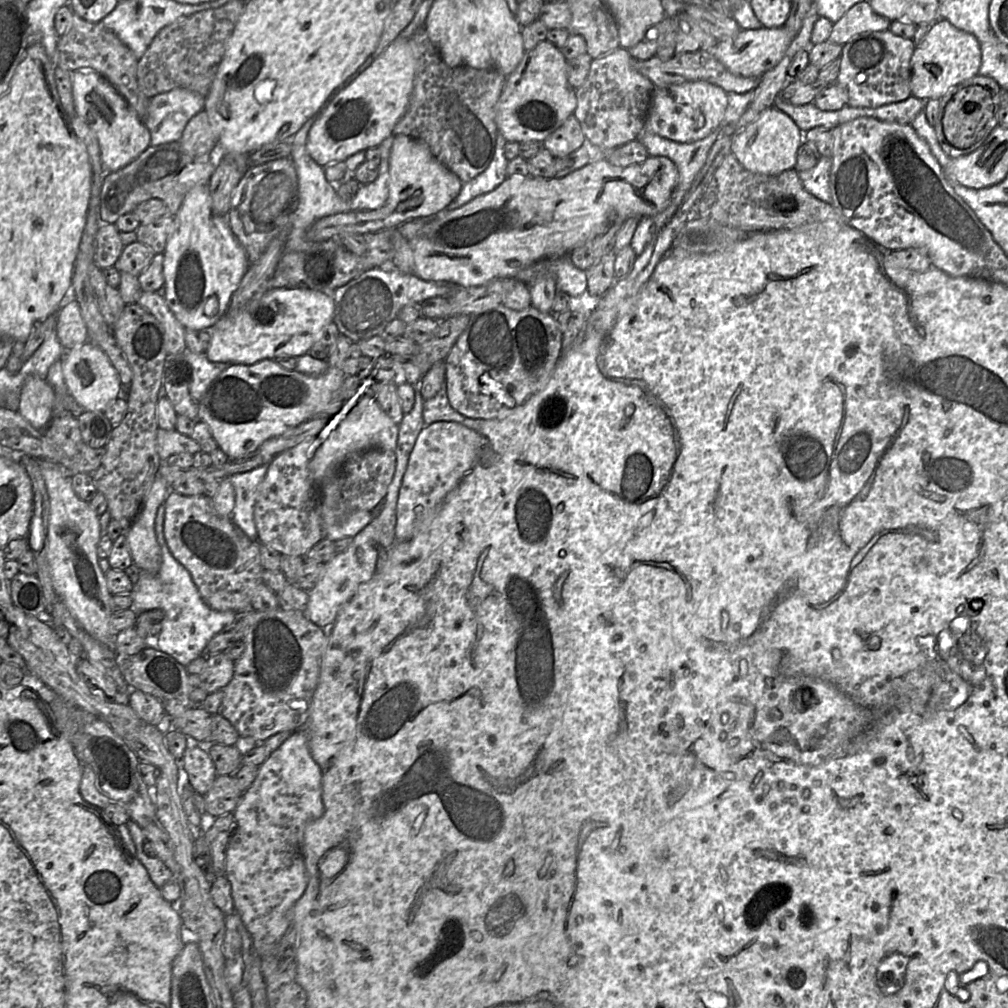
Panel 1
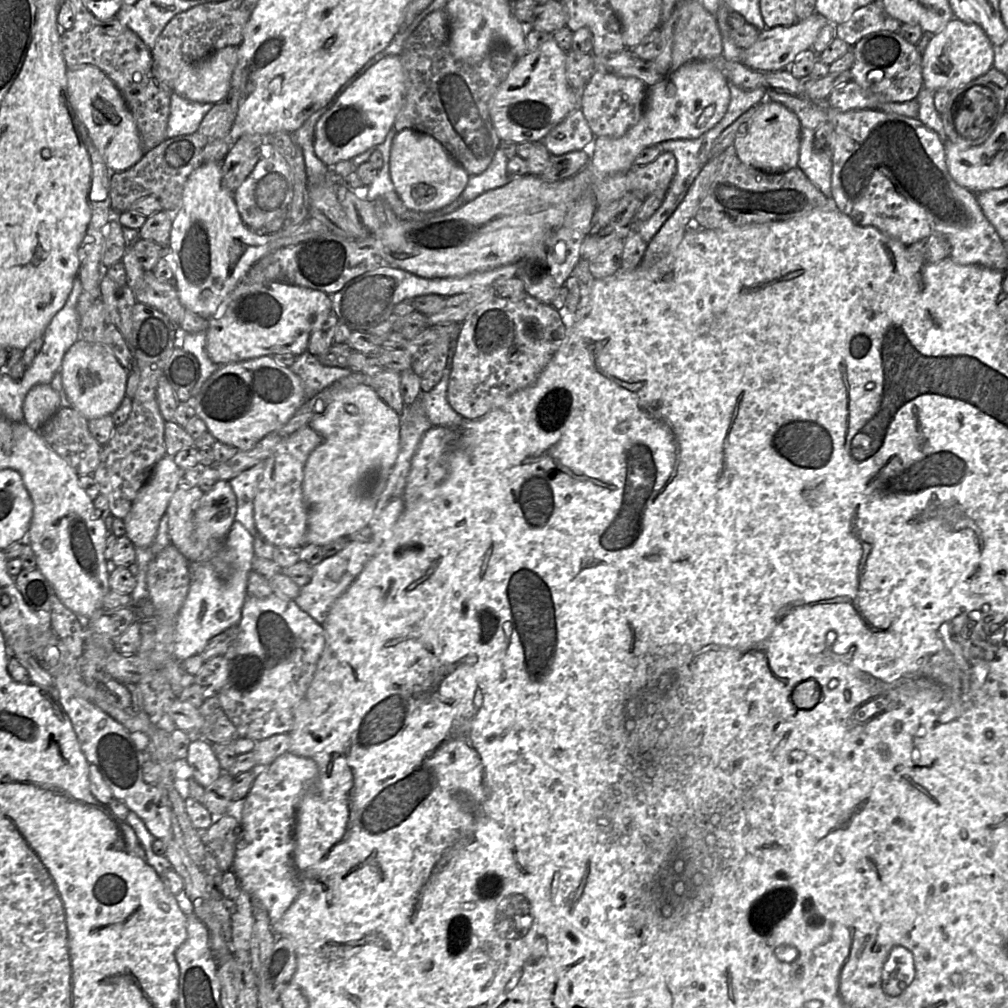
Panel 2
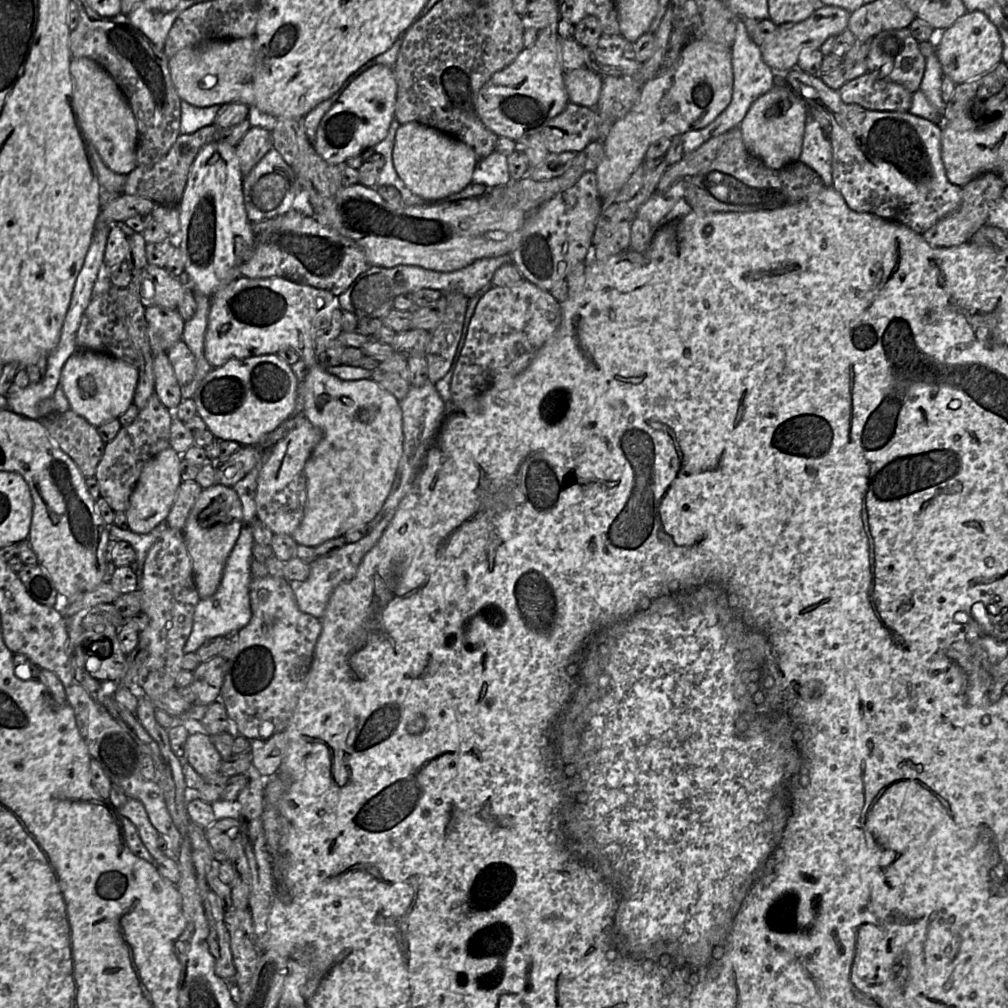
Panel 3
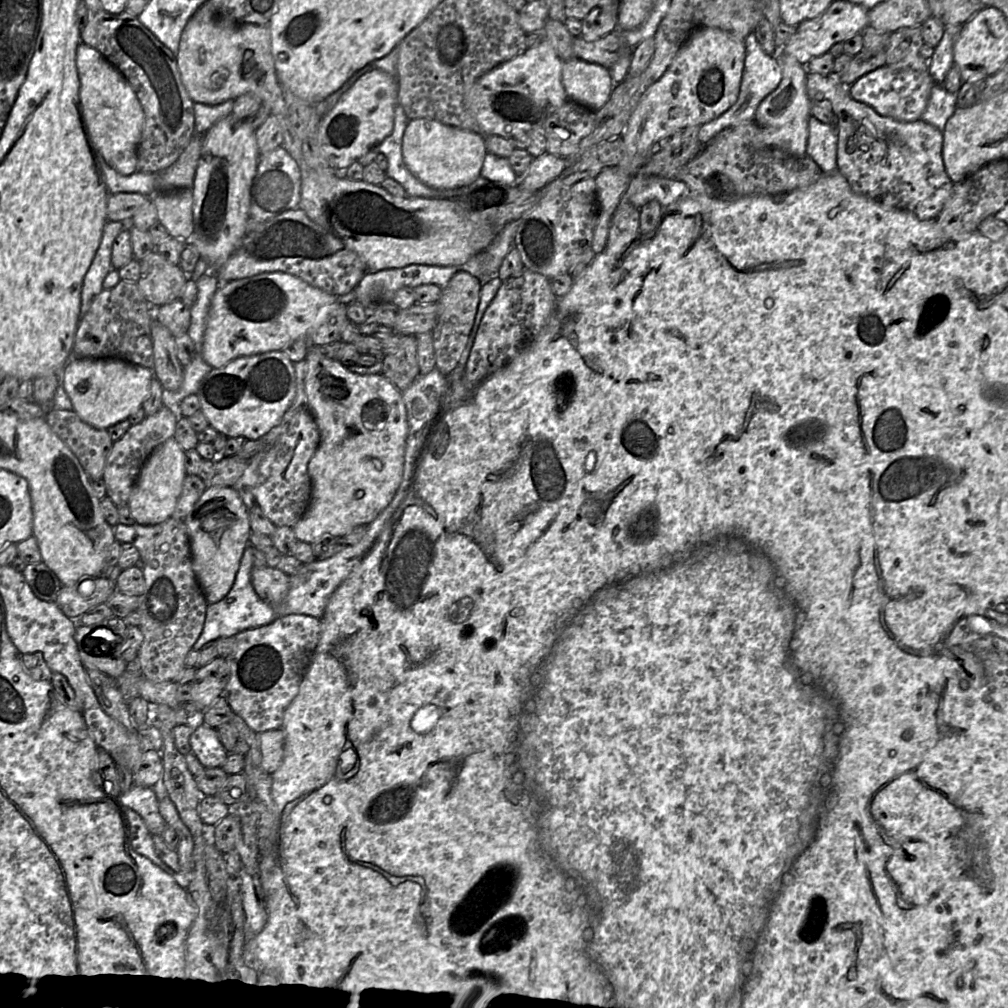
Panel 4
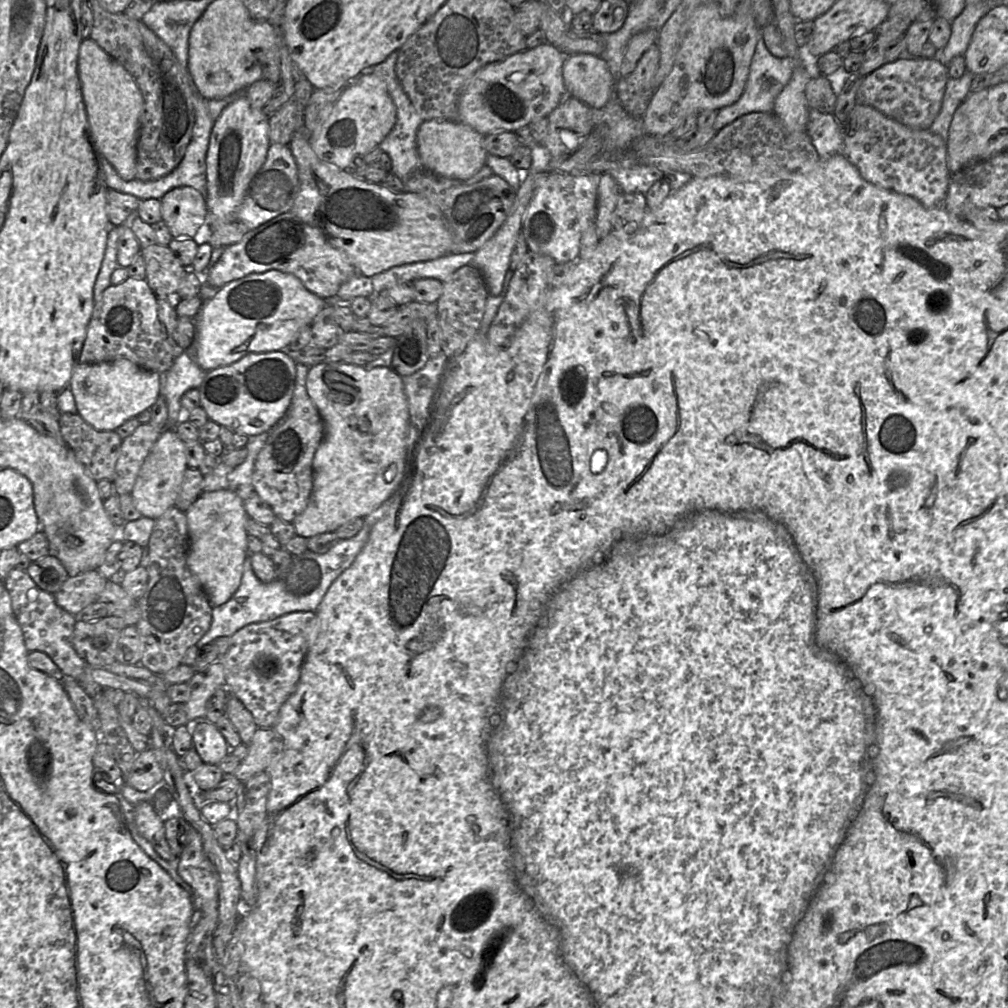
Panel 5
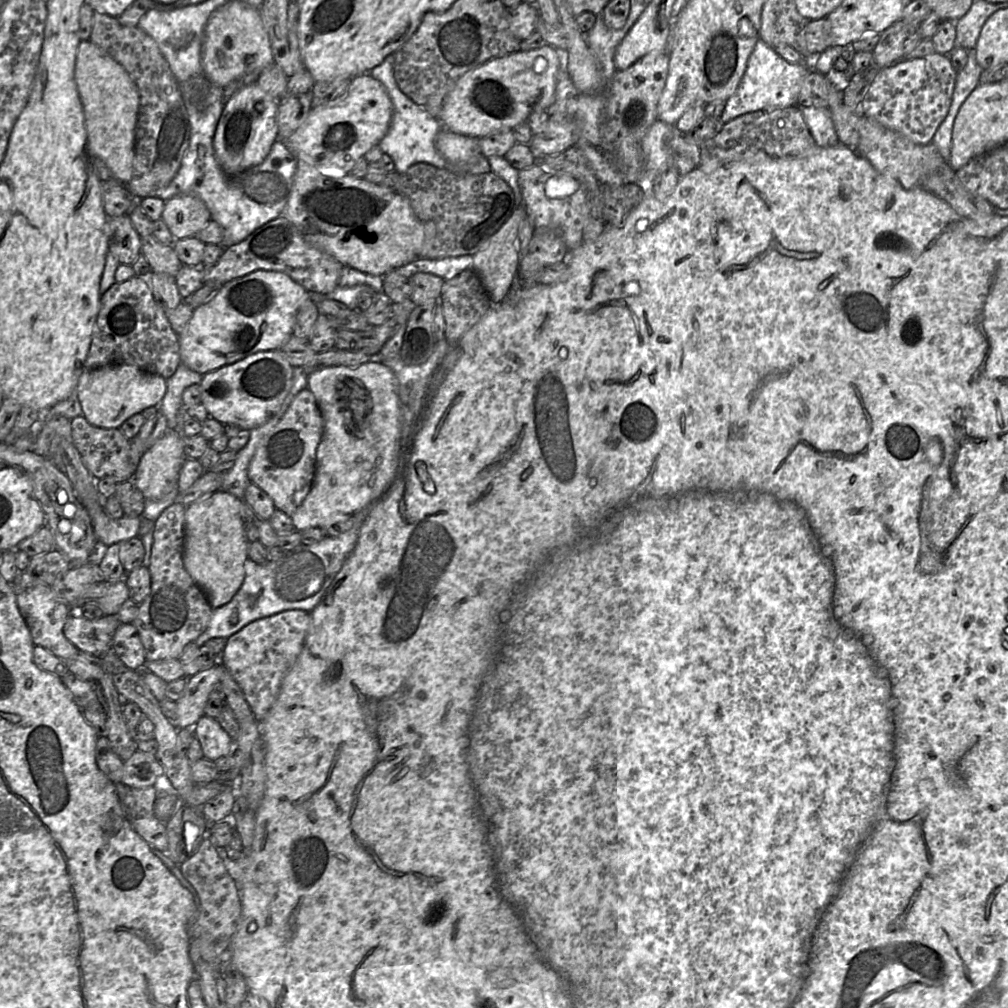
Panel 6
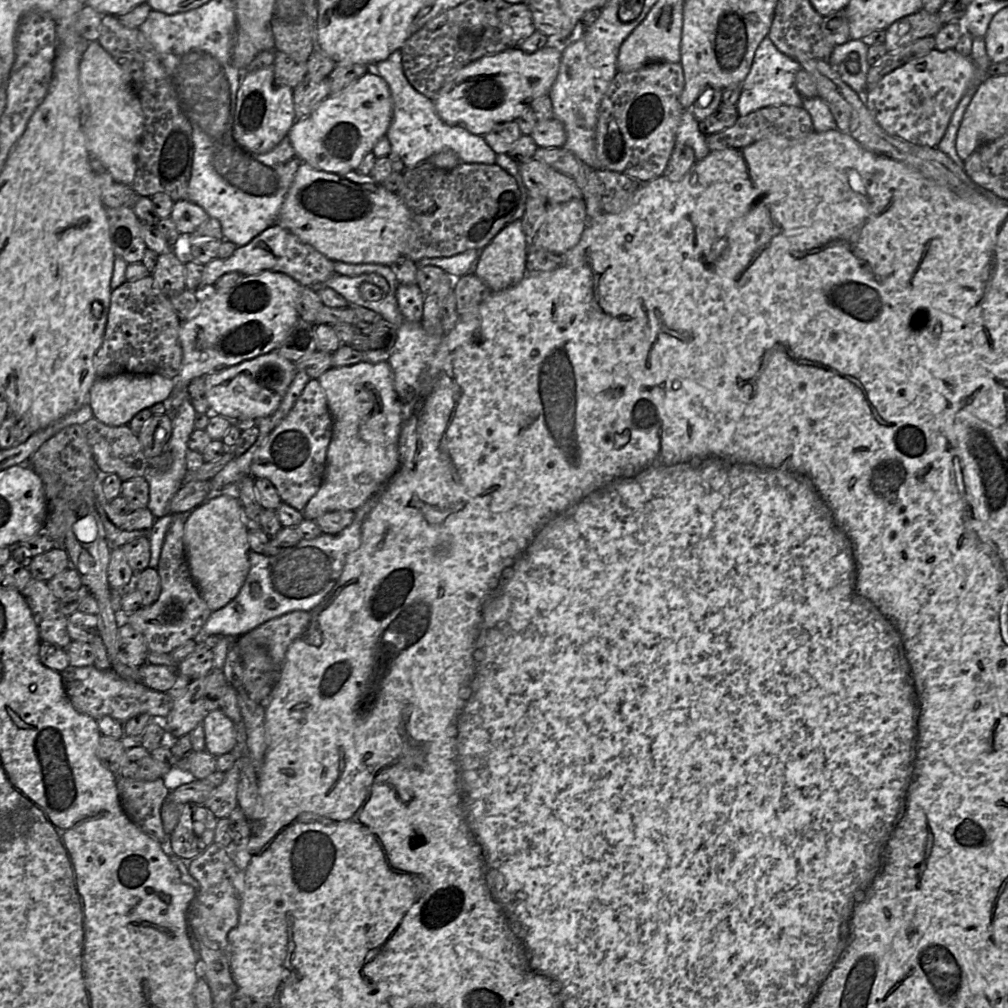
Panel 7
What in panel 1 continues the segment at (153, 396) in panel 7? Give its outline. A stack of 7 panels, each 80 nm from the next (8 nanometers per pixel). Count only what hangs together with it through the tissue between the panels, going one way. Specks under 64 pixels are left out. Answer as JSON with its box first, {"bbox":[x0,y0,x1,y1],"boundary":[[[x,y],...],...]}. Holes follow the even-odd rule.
{"bbox":[62,341,122,412],"boundary":[[[89,341],[65,351],[62,372],[70,394],[85,411],[103,412],[119,396],[122,384],[118,372],[107,355]]]}

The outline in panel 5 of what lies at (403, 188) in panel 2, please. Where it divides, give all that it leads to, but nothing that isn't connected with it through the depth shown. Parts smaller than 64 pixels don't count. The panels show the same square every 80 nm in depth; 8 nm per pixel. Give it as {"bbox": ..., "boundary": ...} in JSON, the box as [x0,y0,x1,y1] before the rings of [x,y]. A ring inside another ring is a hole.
{"bbox":[417,120,488,182],"boundary":[[[424,120],[417,131],[417,150],[425,170],[464,182],[486,164],[488,152],[484,138],[484,135],[459,121]]]}

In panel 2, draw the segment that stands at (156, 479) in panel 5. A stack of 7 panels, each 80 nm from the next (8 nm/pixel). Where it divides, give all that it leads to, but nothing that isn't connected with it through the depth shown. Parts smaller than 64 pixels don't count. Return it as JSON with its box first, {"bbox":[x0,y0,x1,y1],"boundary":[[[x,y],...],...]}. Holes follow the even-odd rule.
{"bbox":[124,455,180,547],"boundary":[[[165,455],[156,463],[149,479],[139,490],[129,513],[124,518],[125,536],[135,547],[147,547],[154,542],[160,520],[166,513],[172,495],[179,488],[179,475],[180,468],[173,457]]]}

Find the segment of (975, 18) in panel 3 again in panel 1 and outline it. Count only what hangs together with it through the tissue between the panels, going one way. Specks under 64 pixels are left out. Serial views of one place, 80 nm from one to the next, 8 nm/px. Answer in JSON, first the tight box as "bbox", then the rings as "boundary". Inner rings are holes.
{"bbox":[911,19,981,101],"boundary":[[[938,19],[930,25],[929,31],[916,45],[911,57],[911,94],[928,101],[941,99],[952,87],[978,75],[981,65],[981,48],[977,38],[966,31],[960,30],[946,19]]]}

